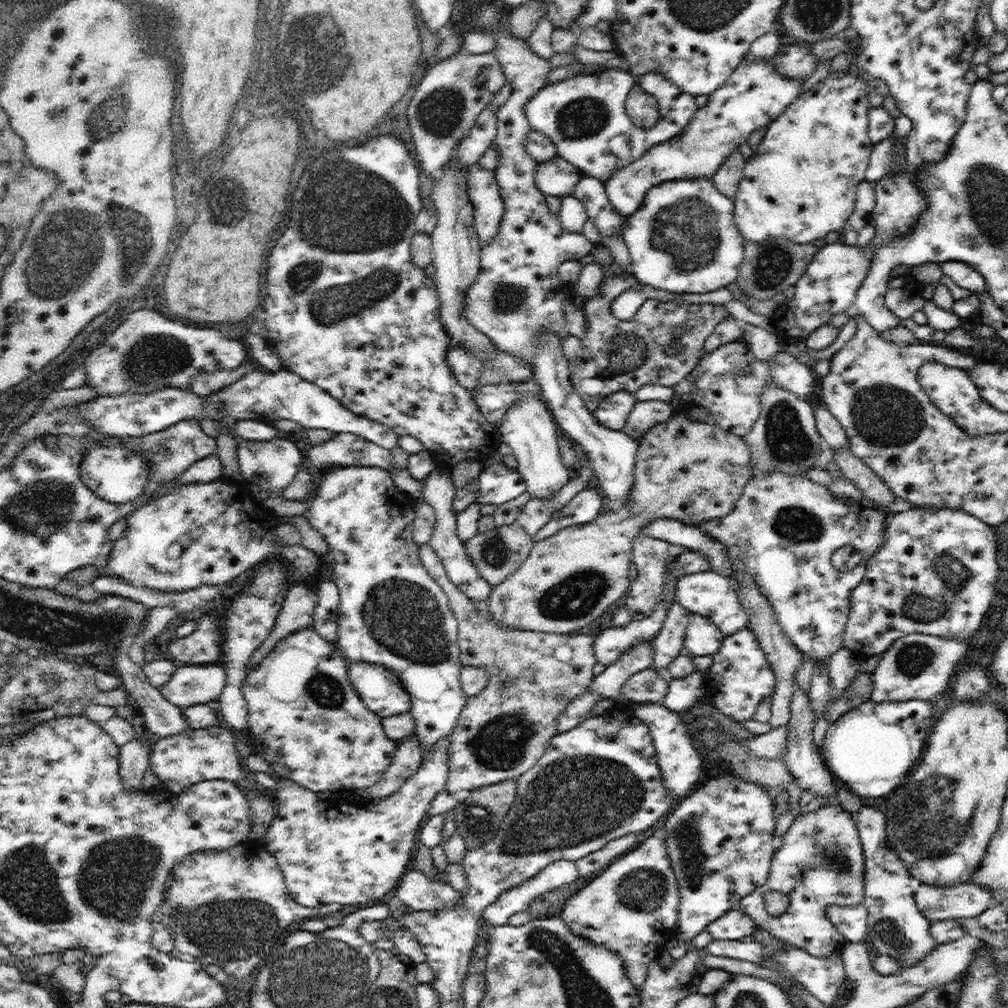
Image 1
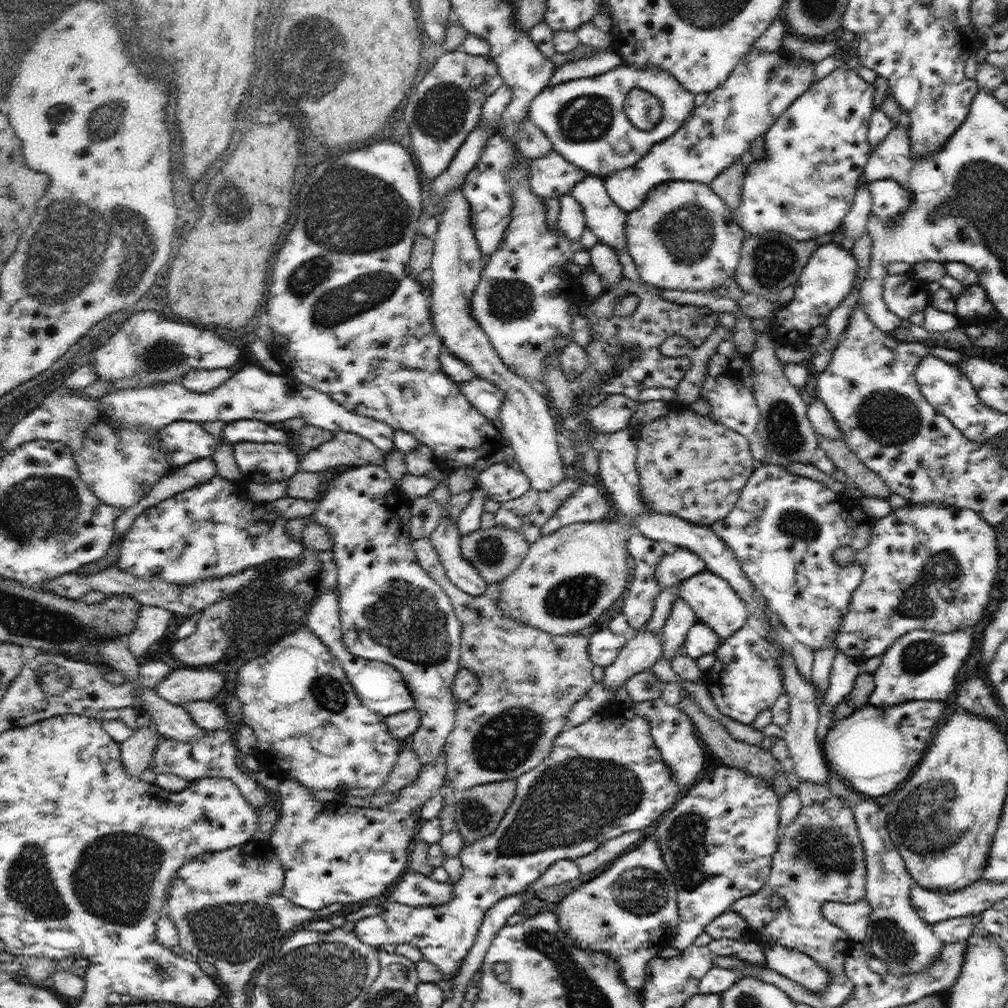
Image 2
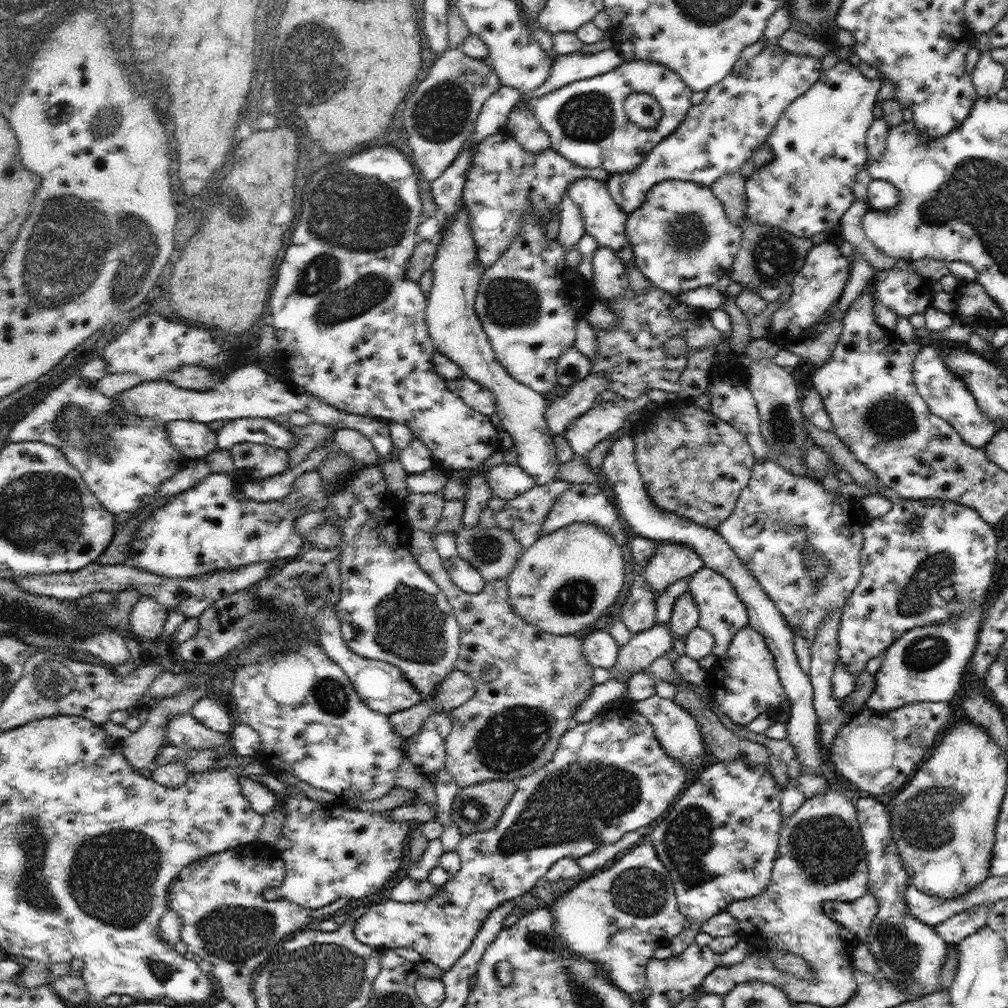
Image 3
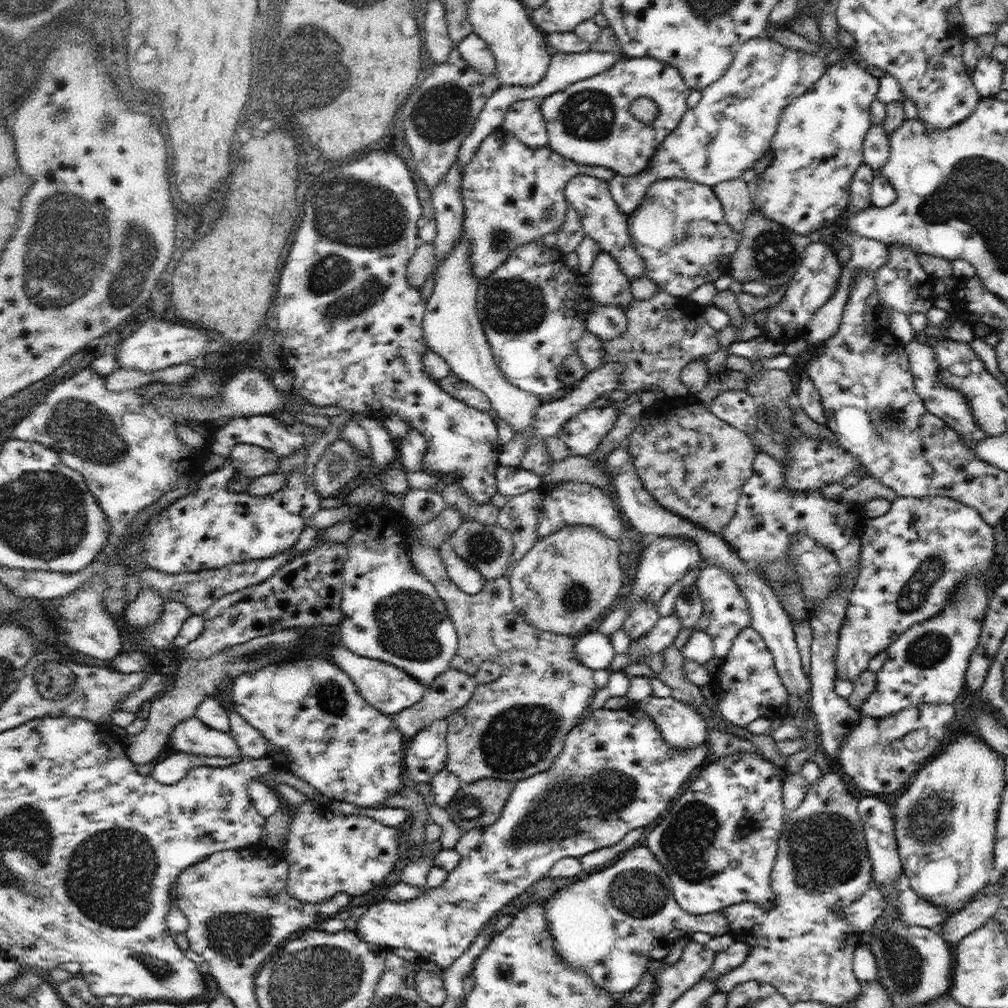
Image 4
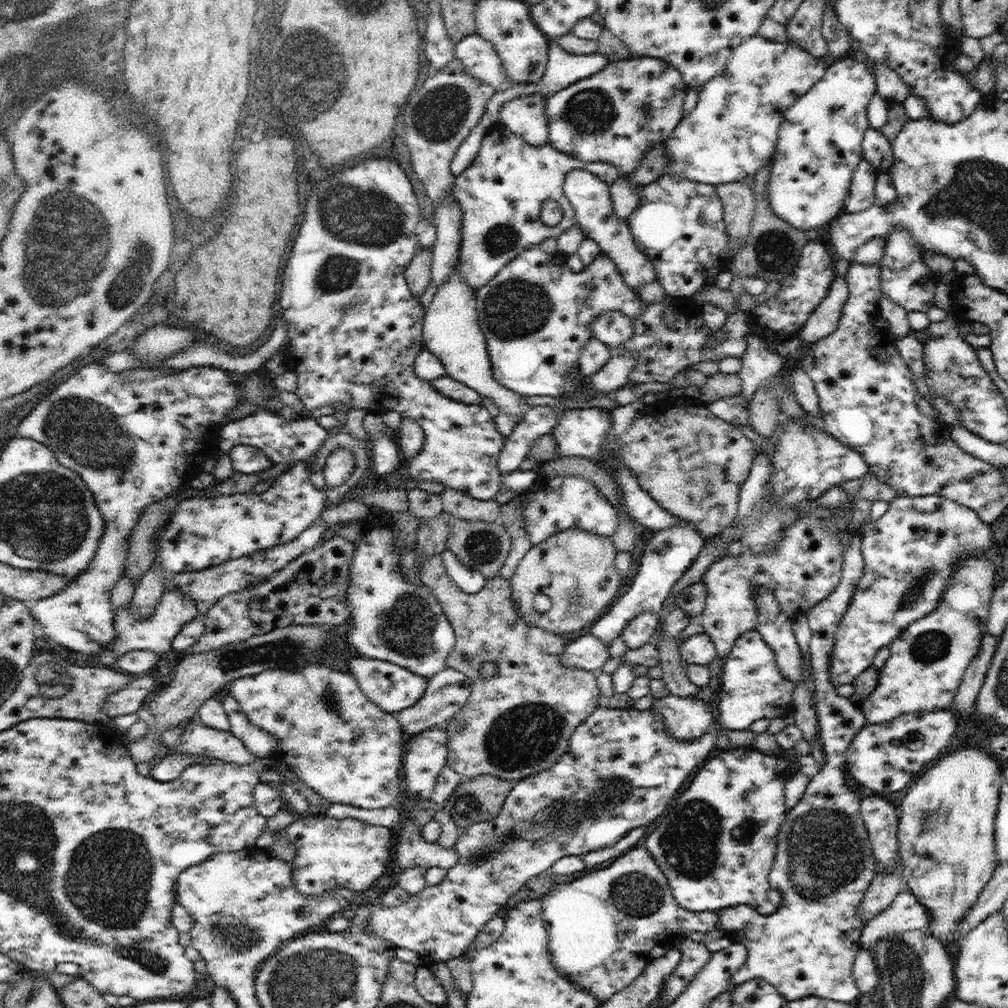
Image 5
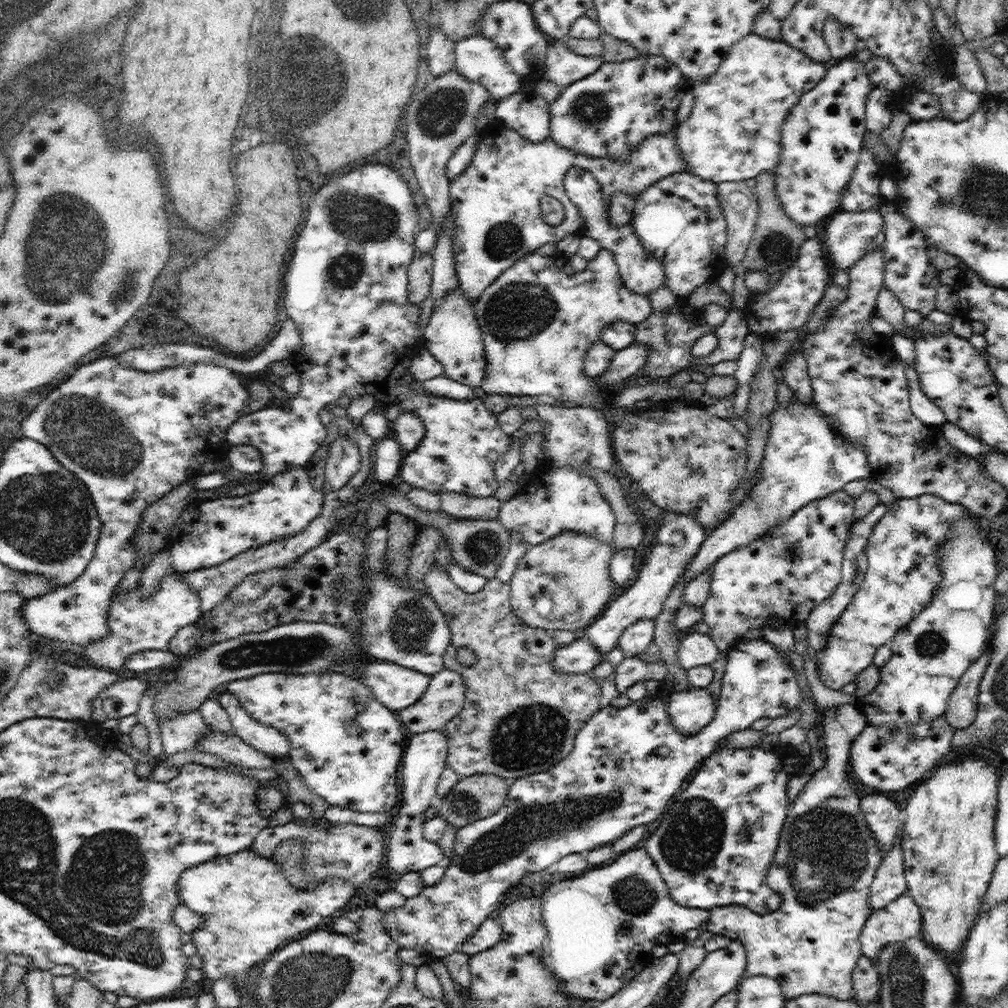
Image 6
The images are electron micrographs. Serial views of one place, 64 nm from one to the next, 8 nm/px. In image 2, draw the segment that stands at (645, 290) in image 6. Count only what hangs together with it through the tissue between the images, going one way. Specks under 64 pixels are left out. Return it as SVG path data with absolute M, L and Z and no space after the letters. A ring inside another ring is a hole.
M587 176L577 182L569 192L579 204L587 228L597 236L599 244L611 246L615 252L627 250L625 244L625 218L617 204L609 198L605 182L595 176Z

